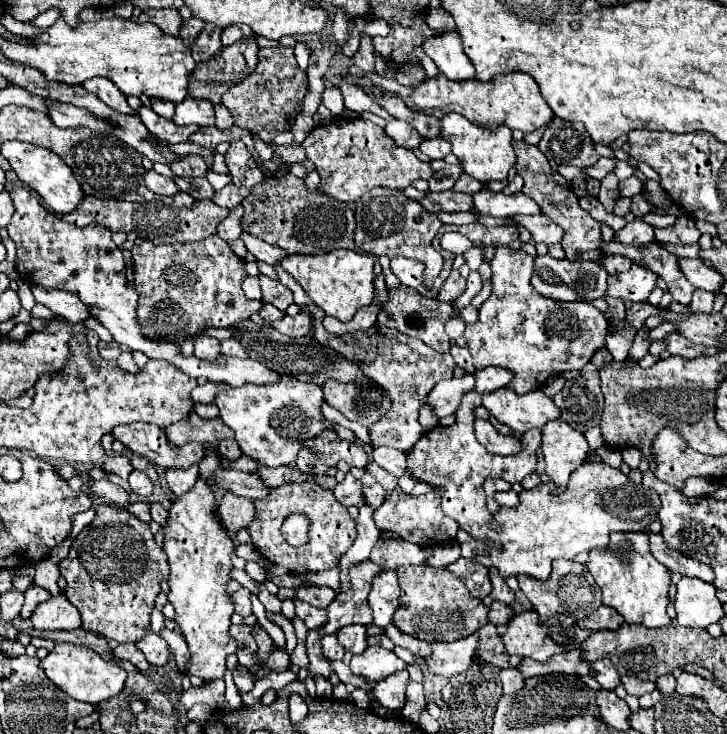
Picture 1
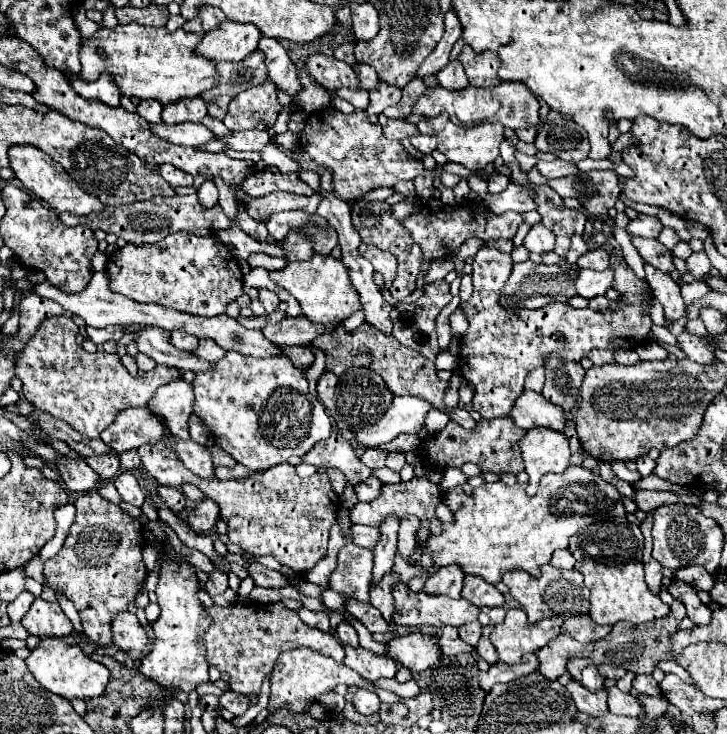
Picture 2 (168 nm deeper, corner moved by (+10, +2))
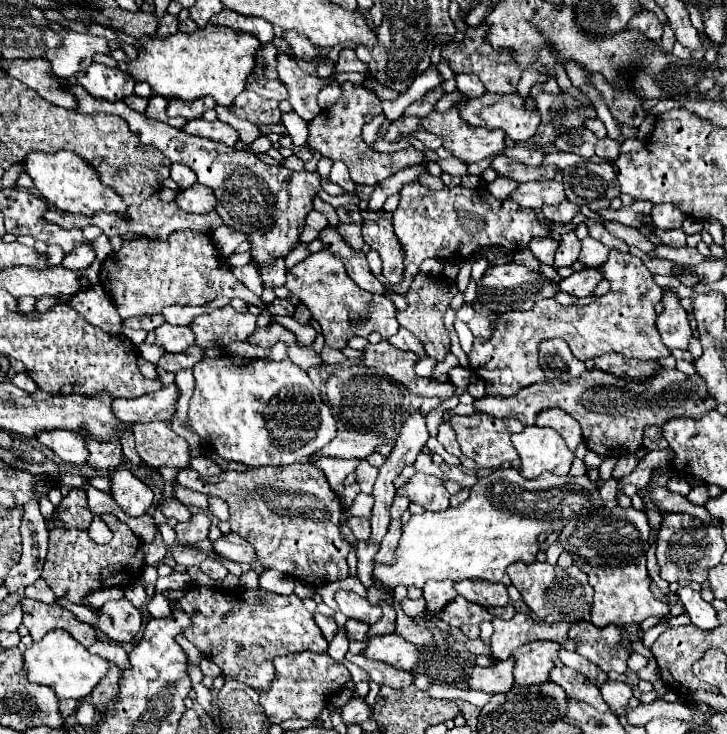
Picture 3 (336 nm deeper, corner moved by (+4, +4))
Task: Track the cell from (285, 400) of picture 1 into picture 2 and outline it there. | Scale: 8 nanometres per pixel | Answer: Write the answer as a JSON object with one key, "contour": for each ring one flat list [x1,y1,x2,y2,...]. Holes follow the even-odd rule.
{"contour":[[228,351,222,359,214,363,212,369,196,373,192,381,192,391,194,415,198,415,204,427,214,435,216,445,222,447,236,463,248,467,250,471,266,471,294,457,304,457,318,441,328,439,332,433,332,421,318,397,310,395,304,373,296,369,286,357,254,359,236,351]]}

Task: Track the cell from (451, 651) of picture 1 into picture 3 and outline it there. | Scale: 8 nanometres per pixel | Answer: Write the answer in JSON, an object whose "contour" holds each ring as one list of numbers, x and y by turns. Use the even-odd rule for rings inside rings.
{"contour":[[392,633,392,635,372,637,364,655,368,655,370,659,384,661,396,669,412,671,418,665,420,649,414,643,406,641,404,637]]}

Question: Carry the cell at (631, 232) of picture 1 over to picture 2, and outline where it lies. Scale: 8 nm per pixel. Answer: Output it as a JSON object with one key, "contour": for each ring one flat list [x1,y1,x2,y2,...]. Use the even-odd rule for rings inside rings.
{"contour":[[638,215,628,225,628,233,638,235,638,237,658,237,660,231,662,231,660,219,652,217,652,215]]}

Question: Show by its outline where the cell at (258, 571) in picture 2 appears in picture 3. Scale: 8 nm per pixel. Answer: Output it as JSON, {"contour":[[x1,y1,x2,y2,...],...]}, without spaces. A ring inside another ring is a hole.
{"contour":[[230,533,230,535,224,535,222,539,218,539,216,543,212,543,216,553,220,553,224,559,228,561,236,561,236,563,246,563,250,565,252,571,256,571,258,575,266,571,266,567,258,561,258,555,254,553,254,547,244,541,242,537,238,537,236,533]]}

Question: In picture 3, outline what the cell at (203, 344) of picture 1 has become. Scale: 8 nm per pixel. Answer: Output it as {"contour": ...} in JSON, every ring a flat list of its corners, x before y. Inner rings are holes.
{"contour":[[164,323,156,329,156,343,162,345,168,353,182,353,182,349,194,345,194,333,190,333,190,327]]}

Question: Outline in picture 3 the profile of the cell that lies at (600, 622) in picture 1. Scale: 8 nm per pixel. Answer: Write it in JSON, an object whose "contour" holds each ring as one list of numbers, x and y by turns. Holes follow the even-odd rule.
{"contour":[[578,621,570,625,568,631,570,639,578,641,576,651,586,657,588,661,596,663,602,671,618,671,626,673,626,659,628,653,620,645,620,627,606,625,594,627,590,621]]}

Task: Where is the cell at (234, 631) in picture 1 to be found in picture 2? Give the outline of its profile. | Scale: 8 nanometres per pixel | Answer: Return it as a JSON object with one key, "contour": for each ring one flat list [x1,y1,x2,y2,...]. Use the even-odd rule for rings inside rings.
{"contour":[[248,601,244,605,232,603,230,607,212,605,206,607,206,611,210,613,212,621,202,637,202,643,206,647,204,657,210,665,218,667,230,677,230,689,236,693,258,697,268,671,272,671,272,663,286,649,308,647,312,651,332,657,334,661,344,661,344,649,332,635,322,633,316,627,308,627,306,623,302,623,296,611,290,611,282,603,262,605]]}

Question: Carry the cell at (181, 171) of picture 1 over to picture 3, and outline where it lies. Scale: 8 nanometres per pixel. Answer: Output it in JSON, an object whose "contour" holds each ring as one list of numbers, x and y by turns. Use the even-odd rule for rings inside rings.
{"contour":[[174,163,170,171,172,171,172,173,170,173,172,181,174,181,180,189,188,189,188,187,192,187,192,185,196,183,196,173,194,173,194,171,190,171,186,165]]}

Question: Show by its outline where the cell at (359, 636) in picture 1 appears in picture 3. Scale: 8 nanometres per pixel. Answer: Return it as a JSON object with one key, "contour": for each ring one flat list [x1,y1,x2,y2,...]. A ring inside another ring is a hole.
{"contour":[[348,619,346,631,348,631,348,639,350,641,364,641,366,639,366,633,368,633,368,625,366,623,360,623,356,619]]}

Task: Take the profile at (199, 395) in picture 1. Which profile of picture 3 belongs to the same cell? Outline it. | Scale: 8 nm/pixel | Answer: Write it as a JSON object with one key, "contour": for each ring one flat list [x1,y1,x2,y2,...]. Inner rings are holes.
{"contour":[[176,383,148,393,136,399,114,399,112,409,118,419,126,423,150,423,150,421,170,421,178,403,178,387]]}

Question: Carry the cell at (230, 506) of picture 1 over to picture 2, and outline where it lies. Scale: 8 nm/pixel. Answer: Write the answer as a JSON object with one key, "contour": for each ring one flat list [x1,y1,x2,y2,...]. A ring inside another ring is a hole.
{"contour":[[204,499,188,513,186,523,194,533,210,533,218,517,220,513,218,513,216,503,212,503,212,499]]}

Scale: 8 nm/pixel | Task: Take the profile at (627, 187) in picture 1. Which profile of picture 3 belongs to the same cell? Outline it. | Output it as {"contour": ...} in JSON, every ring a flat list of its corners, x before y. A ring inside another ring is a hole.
{"contour":[[578,163,562,171,564,189,568,201,576,205,586,205,592,211,608,209,614,197,620,197,618,179,614,177,612,165,592,165]]}

